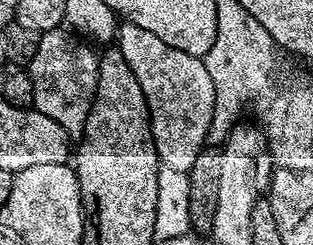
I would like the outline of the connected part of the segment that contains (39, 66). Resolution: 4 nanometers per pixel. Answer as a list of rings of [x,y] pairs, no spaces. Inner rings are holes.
[[[64,27],[39,34],[37,41],[40,42],[32,53],[32,62],[27,62],[26,65],[30,79],[34,83],[34,108],[42,115],[50,115],[50,119],[54,119],[54,123],[61,125],[69,135],[79,135],[84,132],[92,101],[96,98],[100,66],[97,50],[92,50],[93,46],[87,40],[81,39],[75,32]]]

